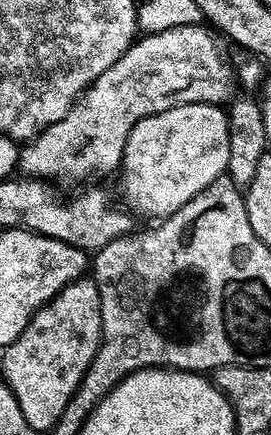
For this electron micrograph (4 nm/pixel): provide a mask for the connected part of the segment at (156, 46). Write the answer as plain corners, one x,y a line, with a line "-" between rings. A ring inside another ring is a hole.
204,24
180,25
138,36
124,55
115,59
115,63
111,63
111,67
107,67
107,71
103,71
103,75
99,75
95,83
82,91
71,111
67,111
67,115
63,115
59,123
48,125
21,149
20,172
29,179
74,177
75,180
81,181
77,183
85,183
90,179
105,179
101,177
107,176
108,173
116,174
120,170
123,147
127,147
127,139
139,119
147,119
151,115
180,105
224,106
232,101
238,89
233,82
233,69
221,54
220,43
222,44

